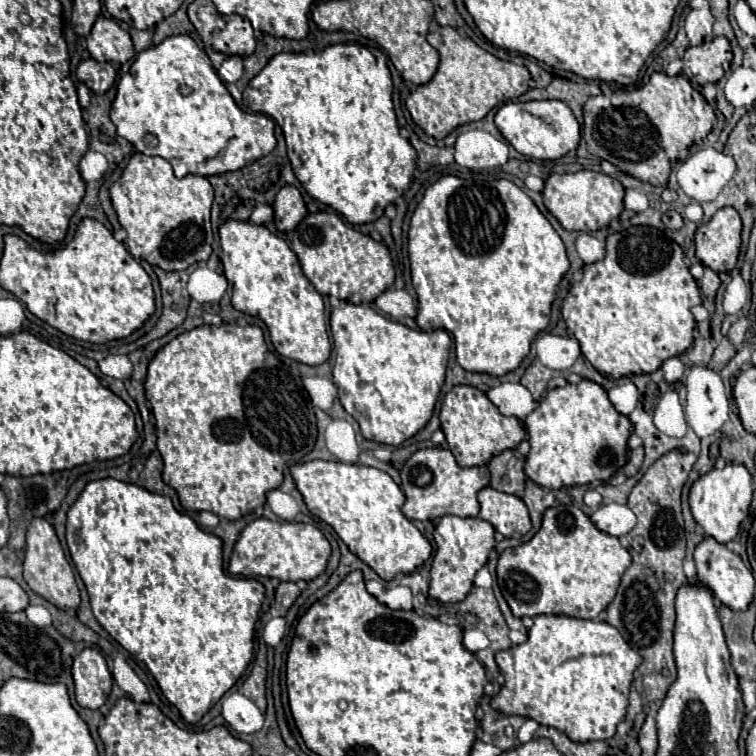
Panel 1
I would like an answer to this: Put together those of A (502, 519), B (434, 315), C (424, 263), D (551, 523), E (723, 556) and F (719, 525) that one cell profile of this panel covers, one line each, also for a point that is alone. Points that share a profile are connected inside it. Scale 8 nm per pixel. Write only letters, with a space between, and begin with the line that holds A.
A
B C
D
E
F

